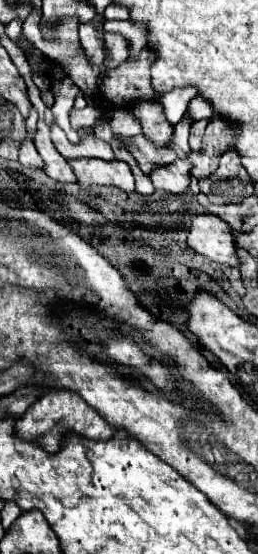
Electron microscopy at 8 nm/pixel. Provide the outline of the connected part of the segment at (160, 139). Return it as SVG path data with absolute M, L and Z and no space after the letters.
M139 101L129 105L143 126L143 136L155 146L167 146L173 138L173 126L164 117L163 106L158 102Z

